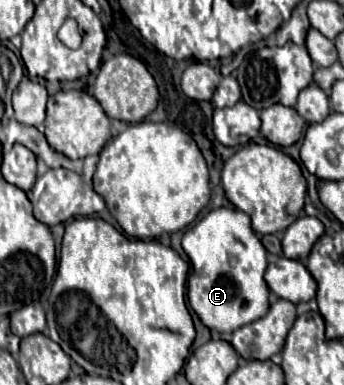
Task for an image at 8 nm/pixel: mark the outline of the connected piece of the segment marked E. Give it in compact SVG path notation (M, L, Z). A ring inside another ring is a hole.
M225 207L209 211L201 221L187 229L187 233L183 235L183 249L189 255L193 267L187 297L205 327L219 333L233 333L237 327L253 323L261 319L261 315L265 315L265 311L269 309L269 289L263 279L263 273L267 269L267 251L261 245L257 233L251 229L251 221L243 211Z

